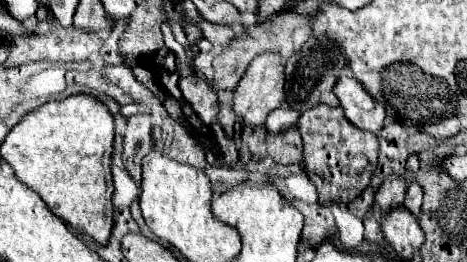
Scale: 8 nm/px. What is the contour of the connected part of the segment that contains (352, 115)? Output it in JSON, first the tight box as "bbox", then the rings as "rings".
{"bbox":[334,74,386,134],"rings":[[[346,74],[340,76],[334,86],[334,94],[350,124],[372,134],[378,134],[382,130],[386,112],[376,100],[372,100],[372,96],[364,90],[358,80]]]}

